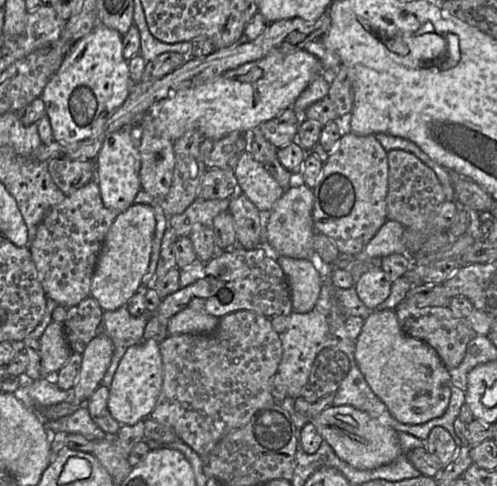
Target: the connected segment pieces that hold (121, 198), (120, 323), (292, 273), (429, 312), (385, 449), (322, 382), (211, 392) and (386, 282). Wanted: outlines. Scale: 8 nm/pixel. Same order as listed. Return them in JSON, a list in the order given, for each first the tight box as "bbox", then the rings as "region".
[{"bbox":[95,125,141,214],"region":[[[135,125],[123,127],[108,134],[102,148],[95,158],[95,177],[99,185],[104,206],[118,214],[133,205],[137,193],[141,190],[141,157],[138,149]]]},{"bbox":[101,306,151,388],"region":[[[126,306],[115,311],[103,311],[104,334],[114,345],[111,363],[101,380],[101,384],[109,388],[116,369],[126,350],[143,340],[143,334],[151,314],[146,312],[140,317],[132,316]]]},{"bbox":[277,256,322,313],"region":[[[279,256],[277,262],[288,280],[293,310],[298,313],[313,310],[322,287],[317,260]]]},{"bbox":[395,300,476,369],"region":[[[403,300],[396,306],[395,312],[401,329],[407,335],[421,340],[435,349],[447,369],[455,368],[461,363],[468,343],[476,336],[468,319],[449,306],[419,307]]]},{"bbox":[309,406,401,470],"region":[[[330,406],[309,422],[315,425],[323,440],[327,441],[341,460],[358,470],[376,469],[401,454],[398,432],[353,406]]]},{"bbox":[308,347,349,399],"region":[[[337,347],[325,348],[317,355],[313,363],[308,383],[319,399],[322,399],[336,393],[349,367],[346,354]]]},{"bbox":[150,310,282,456],"region":[[[239,310],[220,318],[219,324],[212,334],[179,334],[166,337],[159,343],[159,350],[163,366],[163,381],[160,395],[150,418],[159,424],[172,429],[178,440],[191,447],[199,456],[205,456],[229,432],[244,426],[262,408],[275,402],[270,392],[270,379],[278,372],[282,357],[282,342],[271,325],[271,320],[263,315],[248,310]]]},{"bbox":[354,268,392,309],"region":[[[382,268],[365,272],[354,285],[359,299],[369,309],[383,303],[391,292],[392,283]]]}]

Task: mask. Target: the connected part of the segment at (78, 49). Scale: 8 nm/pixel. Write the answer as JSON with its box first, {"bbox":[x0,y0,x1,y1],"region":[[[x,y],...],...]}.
{"bbox":[41,22,132,145],"region":[[[98,22],[87,35],[71,47],[59,69],[48,81],[41,99],[45,103],[46,115],[56,142],[70,145],[97,136],[108,118],[128,97],[132,82],[128,61],[123,56],[122,38],[123,36],[118,31]]]}

